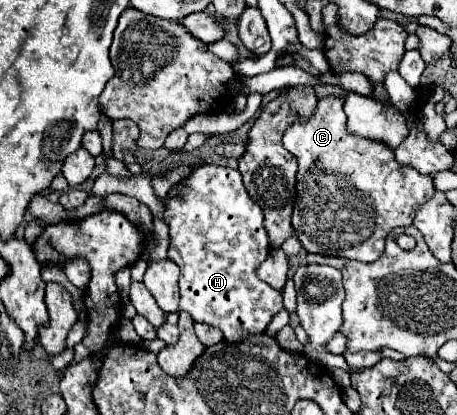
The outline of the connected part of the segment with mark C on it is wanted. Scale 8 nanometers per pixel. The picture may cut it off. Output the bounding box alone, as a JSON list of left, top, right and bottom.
[281,97,435,263]

